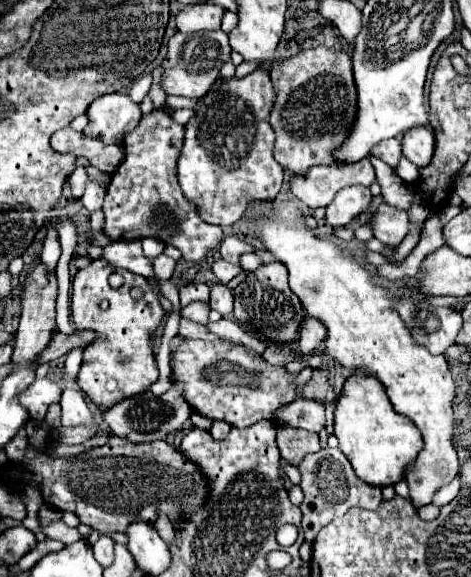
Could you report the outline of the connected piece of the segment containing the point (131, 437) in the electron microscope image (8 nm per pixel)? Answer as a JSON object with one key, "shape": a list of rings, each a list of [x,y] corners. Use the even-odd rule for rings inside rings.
{"shape":[[[171,385],[171,389],[159,397],[153,395],[151,391],[145,391],[141,395],[135,395],[135,397],[121,401],[119,405],[115,405],[113,409],[103,413],[103,419],[109,425],[111,433],[127,439],[131,443],[167,439],[167,435],[177,433],[183,427],[183,423],[189,421],[189,417],[191,417],[191,409],[189,409],[187,401],[181,397],[179,385]]]}

